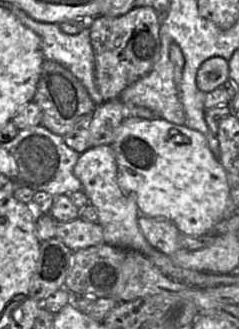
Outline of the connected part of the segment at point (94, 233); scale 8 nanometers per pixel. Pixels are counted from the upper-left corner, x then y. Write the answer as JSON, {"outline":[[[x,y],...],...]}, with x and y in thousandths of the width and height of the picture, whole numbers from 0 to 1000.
{"outline":[[[339,660],[259,675],[226,666],[234,720],[243,720],[305,769],[372,751],[435,742],[431,696],[414,678],[356,672]]]}

